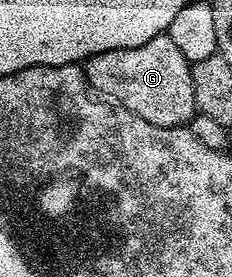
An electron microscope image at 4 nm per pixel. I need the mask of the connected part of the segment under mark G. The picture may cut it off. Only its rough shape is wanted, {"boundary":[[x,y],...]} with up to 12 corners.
{"boundary":[[166,34],[83,61],[93,93],[178,128],[192,65]]}

